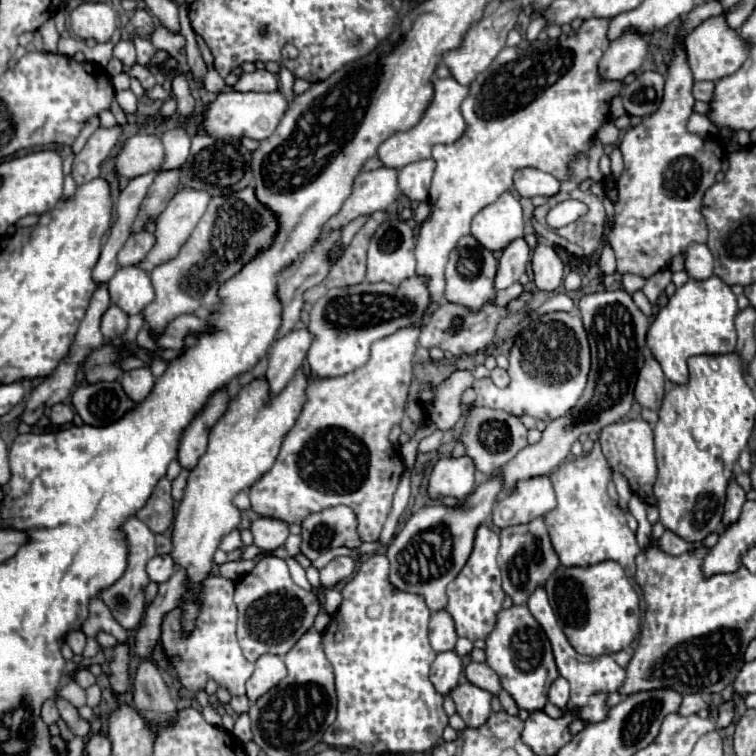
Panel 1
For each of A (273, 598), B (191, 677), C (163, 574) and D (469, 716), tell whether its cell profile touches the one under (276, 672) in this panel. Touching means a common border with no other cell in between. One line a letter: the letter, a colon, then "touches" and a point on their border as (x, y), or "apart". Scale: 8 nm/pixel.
A: touches (268, 653)
B: touches (248, 678)
C: apart
D: apart

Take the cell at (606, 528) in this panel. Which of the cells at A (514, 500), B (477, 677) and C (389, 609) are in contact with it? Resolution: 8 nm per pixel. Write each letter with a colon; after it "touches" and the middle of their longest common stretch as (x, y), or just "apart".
A: touches (554, 495)
B: apart
C: apart

